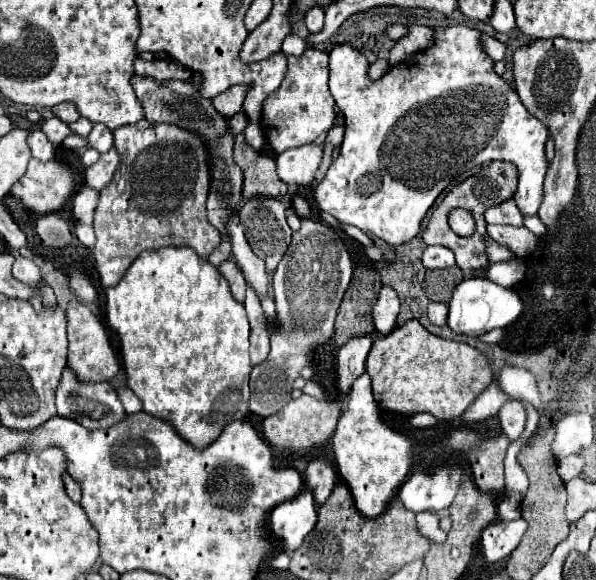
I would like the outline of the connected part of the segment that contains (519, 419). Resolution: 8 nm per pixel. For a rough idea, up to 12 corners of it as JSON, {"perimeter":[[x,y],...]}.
{"perimeter":[[508,401],[498,418],[510,442],[518,440],[526,426],[524,405]]}

